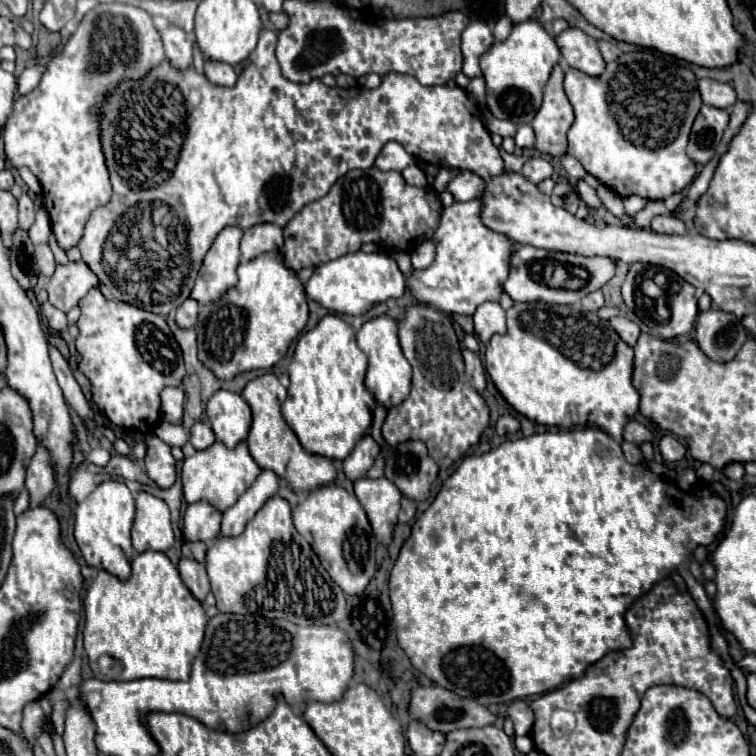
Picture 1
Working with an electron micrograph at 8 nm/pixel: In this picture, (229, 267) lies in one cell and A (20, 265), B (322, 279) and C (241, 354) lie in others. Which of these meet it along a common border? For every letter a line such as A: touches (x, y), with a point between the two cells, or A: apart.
A: apart
B: apart
C: touches (228, 290)

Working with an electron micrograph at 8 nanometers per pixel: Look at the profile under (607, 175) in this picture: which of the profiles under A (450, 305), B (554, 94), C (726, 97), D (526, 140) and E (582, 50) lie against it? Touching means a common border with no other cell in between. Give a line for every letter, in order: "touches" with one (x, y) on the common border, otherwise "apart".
A: apart
B: touches (568, 101)
C: touches (699, 91)
D: apart
E: touches (586, 73)

